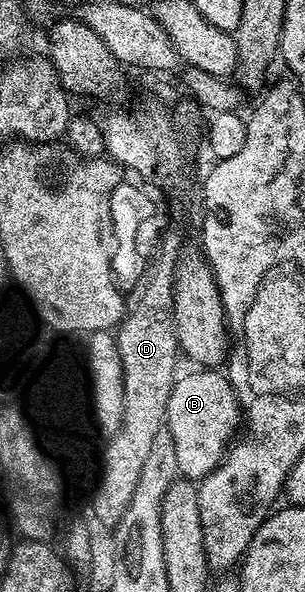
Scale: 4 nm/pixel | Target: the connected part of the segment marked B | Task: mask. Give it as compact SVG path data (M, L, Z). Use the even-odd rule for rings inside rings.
M193 369L190 375L182 374L174 382L167 409L165 410L165 421L169 427L172 438L175 441L176 460L180 474L189 481L200 481L206 479L209 474L217 468L221 460L225 458L243 423L243 412L241 402L237 400L237 394L229 383L228 374L217 369Z

